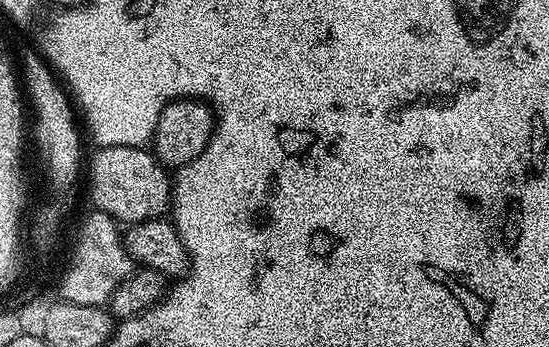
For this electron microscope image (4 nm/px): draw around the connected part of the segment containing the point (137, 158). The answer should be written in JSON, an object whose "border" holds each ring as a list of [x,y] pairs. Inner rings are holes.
{"border":[[[113,146],[99,148],[95,153],[92,160],[90,157],[85,180],[91,183],[91,204],[96,209],[104,211],[123,226],[153,220],[168,211],[173,180],[154,151],[146,147]]]}

